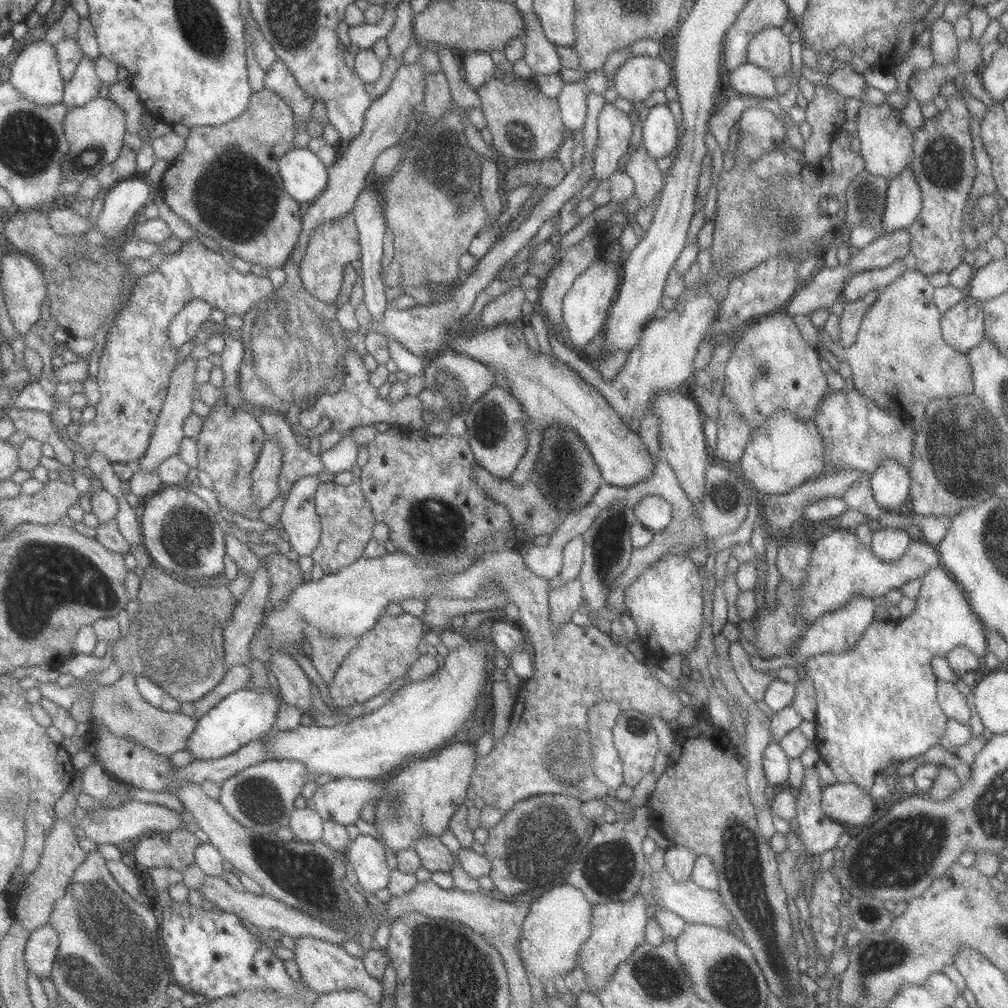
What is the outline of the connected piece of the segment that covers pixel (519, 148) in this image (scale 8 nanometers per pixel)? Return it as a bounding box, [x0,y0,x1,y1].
[475,77,566,162]

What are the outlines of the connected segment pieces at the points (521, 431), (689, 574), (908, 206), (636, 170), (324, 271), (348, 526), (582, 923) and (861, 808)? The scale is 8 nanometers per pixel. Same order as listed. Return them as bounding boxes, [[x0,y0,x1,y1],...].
[[465,387,527,479],[623,553,702,663],[881,165,921,235],[625,143,665,209],[301,212,360,305],[311,481,378,575],[518,882,593,983],[821,784,874,826]]

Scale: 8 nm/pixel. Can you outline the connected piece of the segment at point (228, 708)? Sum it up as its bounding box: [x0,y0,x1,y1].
[187,683,284,761]

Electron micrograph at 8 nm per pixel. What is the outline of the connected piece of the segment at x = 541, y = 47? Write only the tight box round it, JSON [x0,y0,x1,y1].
[523,16,562,78]

